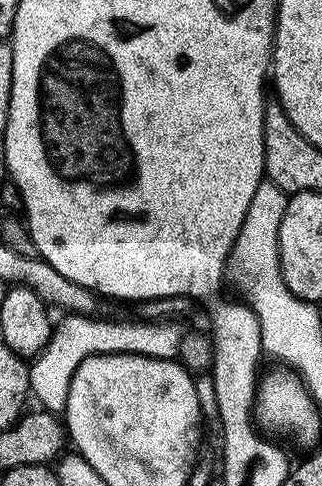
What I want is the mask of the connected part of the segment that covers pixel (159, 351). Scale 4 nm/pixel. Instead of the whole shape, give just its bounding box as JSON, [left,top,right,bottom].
[29,314,184,413]

